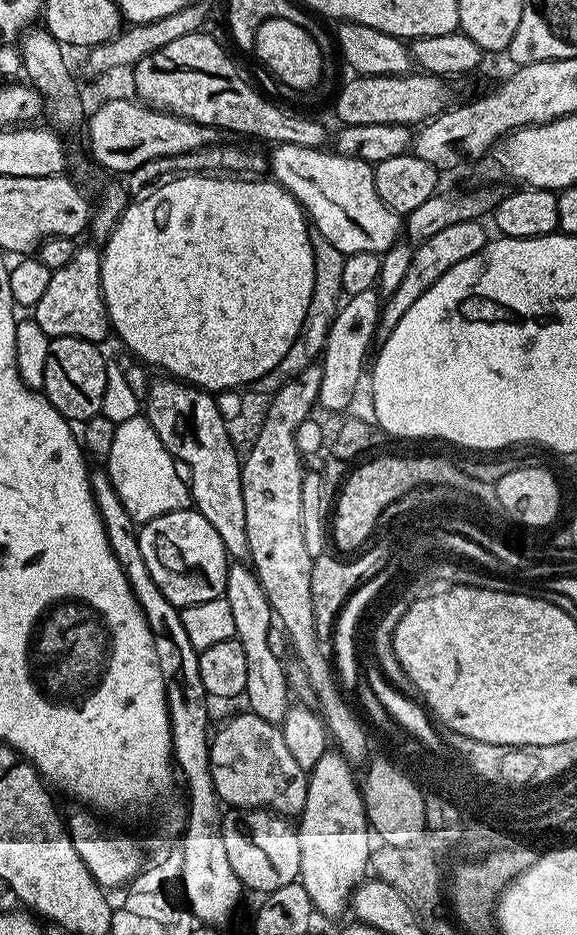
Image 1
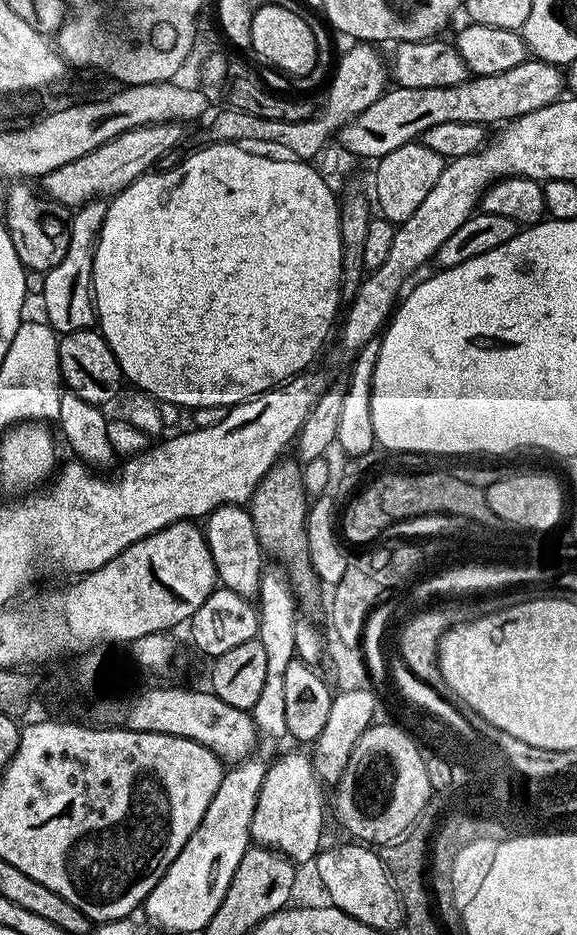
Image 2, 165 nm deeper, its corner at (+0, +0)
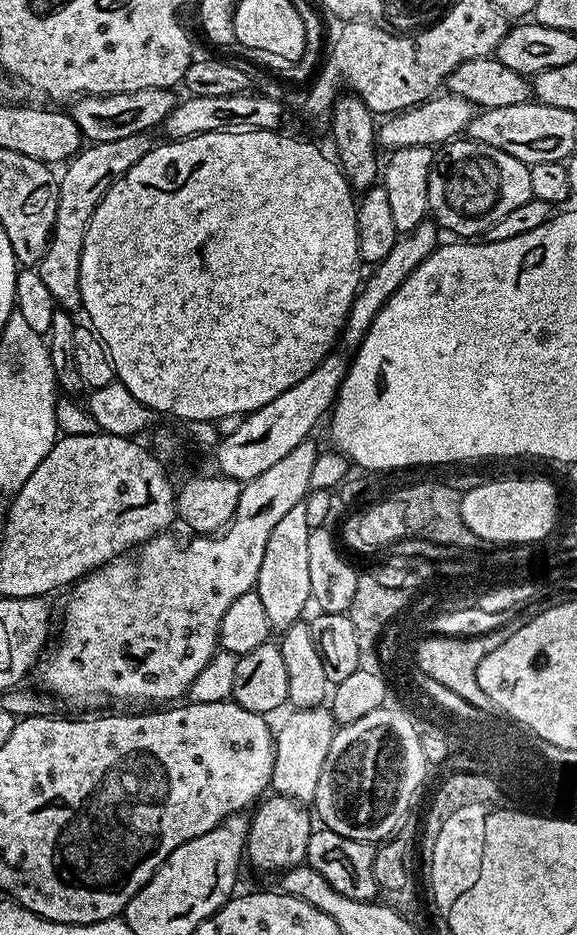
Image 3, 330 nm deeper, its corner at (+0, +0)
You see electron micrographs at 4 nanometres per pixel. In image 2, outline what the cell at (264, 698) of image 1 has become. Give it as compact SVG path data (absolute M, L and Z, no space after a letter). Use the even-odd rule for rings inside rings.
M223 504L221 508L208 513L202 531L216 567L217 581L223 587L234 590L234 594L255 597L260 590L260 575L266 567L266 553L258 542L251 511L239 504Z

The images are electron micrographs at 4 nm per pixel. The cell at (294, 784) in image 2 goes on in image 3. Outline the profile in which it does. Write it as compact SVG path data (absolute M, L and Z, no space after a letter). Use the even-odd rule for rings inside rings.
M327 707L298 708L289 711L284 725L274 732L276 757L272 767L271 787L279 795L289 796L301 802L315 801L318 778L322 778L322 766L326 754L330 754L330 742L334 738L338 723Z

